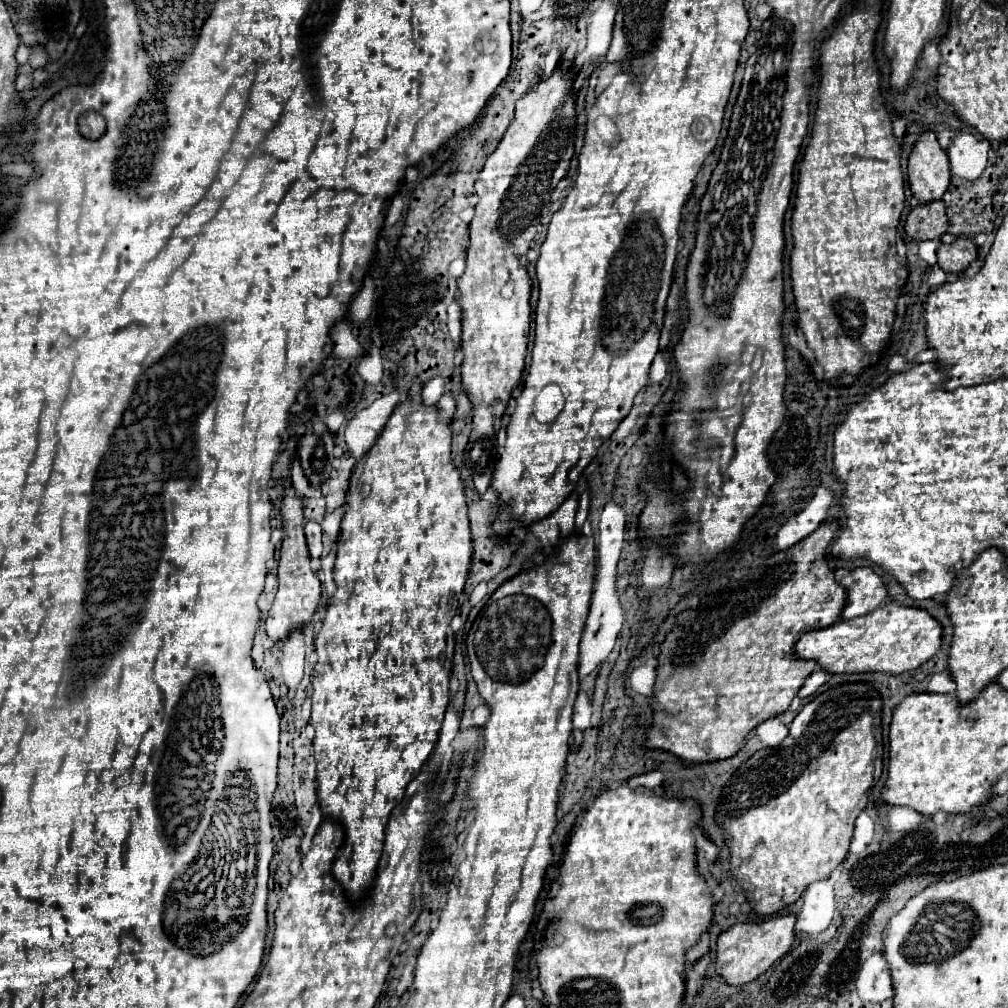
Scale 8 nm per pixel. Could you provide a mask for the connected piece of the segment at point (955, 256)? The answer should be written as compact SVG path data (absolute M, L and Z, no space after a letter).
M959 237L949 245L941 245L937 259L945 273L963 273L977 259L975 241L971 237Z

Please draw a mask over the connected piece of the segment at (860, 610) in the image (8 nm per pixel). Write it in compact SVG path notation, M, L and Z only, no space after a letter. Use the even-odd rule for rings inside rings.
M871 567L853 569L839 583L847 591L847 601L841 611L843 621L873 611L887 597L887 589L883 585L883 579Z

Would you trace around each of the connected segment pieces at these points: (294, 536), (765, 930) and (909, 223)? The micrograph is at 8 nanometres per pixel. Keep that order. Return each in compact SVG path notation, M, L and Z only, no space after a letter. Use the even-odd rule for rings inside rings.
M293 485L285 487L283 501L281 501L281 519L283 519L283 547L279 555L279 567L277 567L277 579L279 579L279 591L275 595L273 607L269 611L269 617L265 621L267 633L271 639L281 641L285 639L293 629L301 629L307 621L311 621L313 613L319 607L321 599L321 581L311 569L309 551L303 535L303 501L299 499Z
M777 915L761 923L737 923L717 939L717 963L715 971L729 985L743 985L763 975L779 957L783 957L793 943L795 915Z
M939 199L911 209L911 213L905 219L905 231L915 241L939 239L947 231L945 203Z

